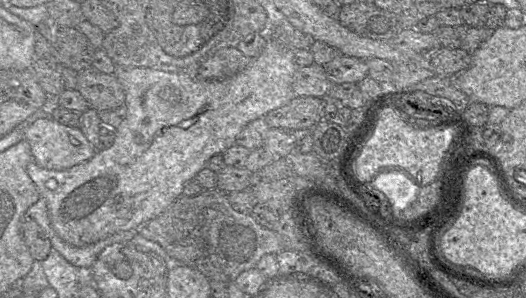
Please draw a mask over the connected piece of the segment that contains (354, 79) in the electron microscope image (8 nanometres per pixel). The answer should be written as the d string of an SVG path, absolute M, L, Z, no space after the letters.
M337 55L323 66L332 84L359 83L368 76L367 60Z

